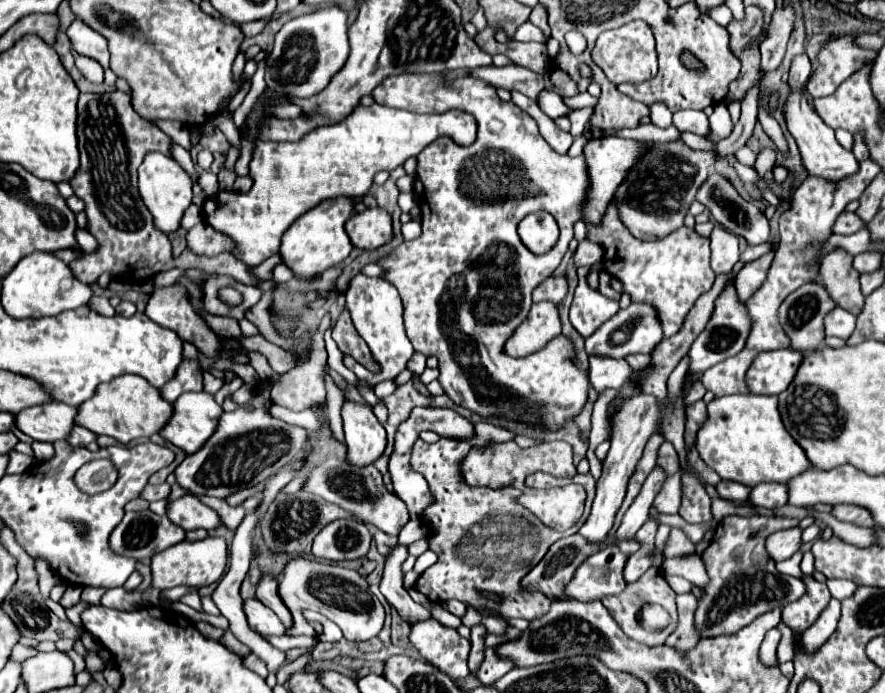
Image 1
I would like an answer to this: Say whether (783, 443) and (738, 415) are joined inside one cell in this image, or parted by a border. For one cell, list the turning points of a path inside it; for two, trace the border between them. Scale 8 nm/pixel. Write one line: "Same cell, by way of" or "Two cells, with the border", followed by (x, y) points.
Same cell, by way of (746, 439)

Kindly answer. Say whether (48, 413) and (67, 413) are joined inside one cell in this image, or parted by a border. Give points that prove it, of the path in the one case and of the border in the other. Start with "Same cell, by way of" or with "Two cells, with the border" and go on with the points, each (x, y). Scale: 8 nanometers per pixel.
Same cell, by way of (57, 413)

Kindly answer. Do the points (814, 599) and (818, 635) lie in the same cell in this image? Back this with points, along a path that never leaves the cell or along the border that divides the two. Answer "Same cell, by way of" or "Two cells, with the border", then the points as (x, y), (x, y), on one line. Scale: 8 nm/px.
Two cells, with the border (801, 634), (807, 632), (819, 619), (831, 598)

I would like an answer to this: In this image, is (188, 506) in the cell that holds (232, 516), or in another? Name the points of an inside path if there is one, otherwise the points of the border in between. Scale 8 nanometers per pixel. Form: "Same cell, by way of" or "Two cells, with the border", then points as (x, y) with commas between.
Two cells, with the border (195, 495), (200, 501), (202, 501), (202, 503), (211, 506), (212, 509), (215, 509), (219, 513), (223, 526)

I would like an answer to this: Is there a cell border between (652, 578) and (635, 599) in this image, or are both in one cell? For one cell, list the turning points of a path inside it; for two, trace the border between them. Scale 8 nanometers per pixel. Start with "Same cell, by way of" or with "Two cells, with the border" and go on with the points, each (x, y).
Same cell, by way of (645, 591)

